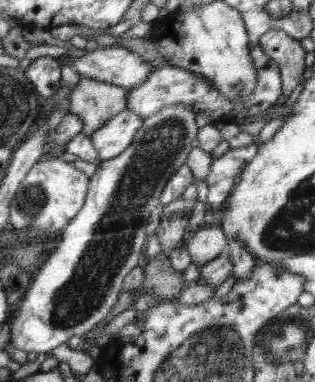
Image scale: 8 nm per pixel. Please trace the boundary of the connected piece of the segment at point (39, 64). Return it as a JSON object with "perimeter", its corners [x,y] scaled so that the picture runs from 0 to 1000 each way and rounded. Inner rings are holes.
{"perimeter":[[[130,147],[102,157],[102,165],[76,181],[79,199],[98,212],[133,264],[165,257],[187,236],[190,175],[184,154]]]}

